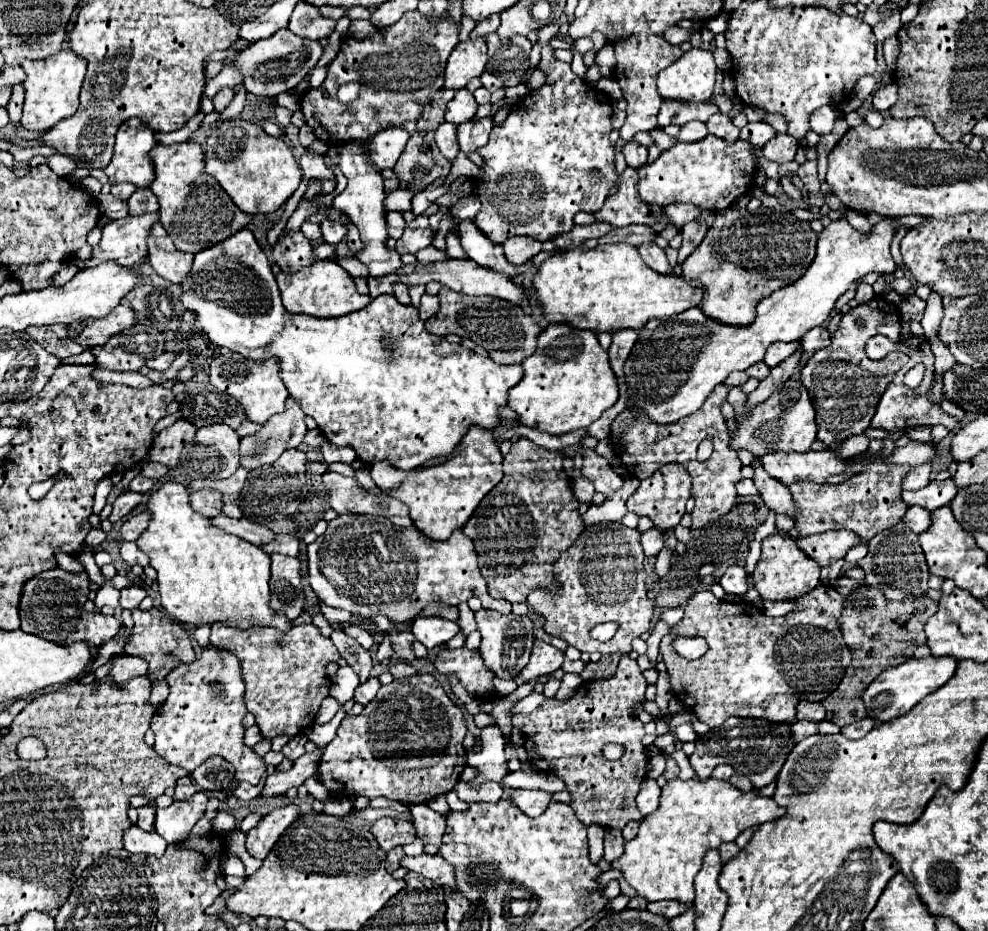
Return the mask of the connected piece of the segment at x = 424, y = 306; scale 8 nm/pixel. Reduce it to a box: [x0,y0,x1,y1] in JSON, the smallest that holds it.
[419,297,439,321]

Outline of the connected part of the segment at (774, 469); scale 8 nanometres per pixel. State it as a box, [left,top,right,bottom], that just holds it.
[761,449,859,485]

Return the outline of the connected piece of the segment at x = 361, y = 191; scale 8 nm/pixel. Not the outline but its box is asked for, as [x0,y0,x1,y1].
[333,141,403,277]

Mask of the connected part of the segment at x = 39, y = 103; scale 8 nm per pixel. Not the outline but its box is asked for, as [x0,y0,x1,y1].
[21,49,87,133]

